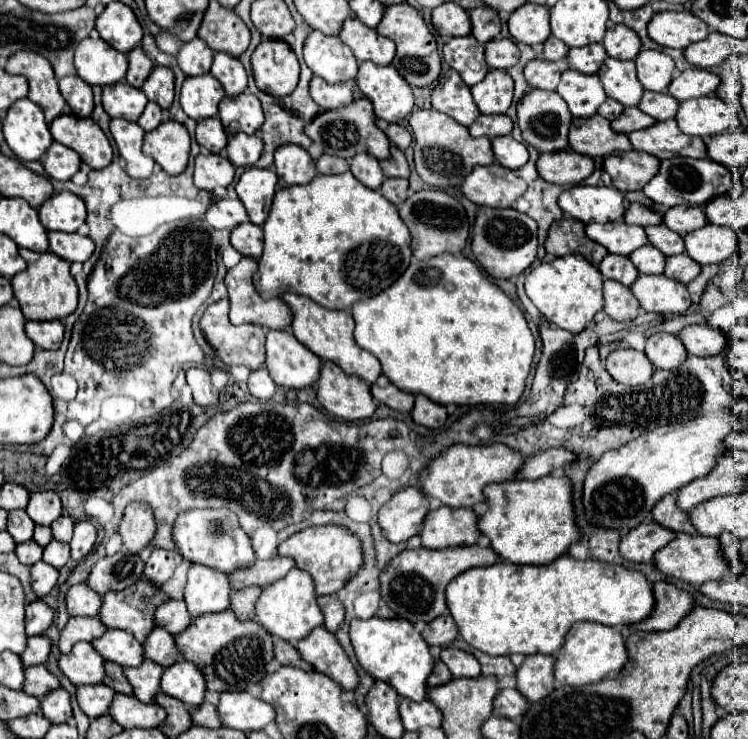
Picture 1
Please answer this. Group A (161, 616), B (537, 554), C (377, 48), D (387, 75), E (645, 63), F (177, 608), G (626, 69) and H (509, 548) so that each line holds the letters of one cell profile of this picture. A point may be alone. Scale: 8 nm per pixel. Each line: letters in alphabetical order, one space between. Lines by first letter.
A F
B H
C
D
E
G

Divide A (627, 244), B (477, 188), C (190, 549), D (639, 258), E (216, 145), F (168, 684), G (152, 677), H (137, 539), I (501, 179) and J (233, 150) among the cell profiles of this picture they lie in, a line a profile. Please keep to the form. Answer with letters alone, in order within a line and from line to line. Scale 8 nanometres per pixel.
A
B I
C
D
E
F
G
H
J

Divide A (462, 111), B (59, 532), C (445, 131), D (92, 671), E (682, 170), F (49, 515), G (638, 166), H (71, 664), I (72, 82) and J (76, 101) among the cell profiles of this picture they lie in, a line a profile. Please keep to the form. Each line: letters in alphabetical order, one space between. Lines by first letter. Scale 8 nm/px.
A
B
C
D H
E
F
G
I J

